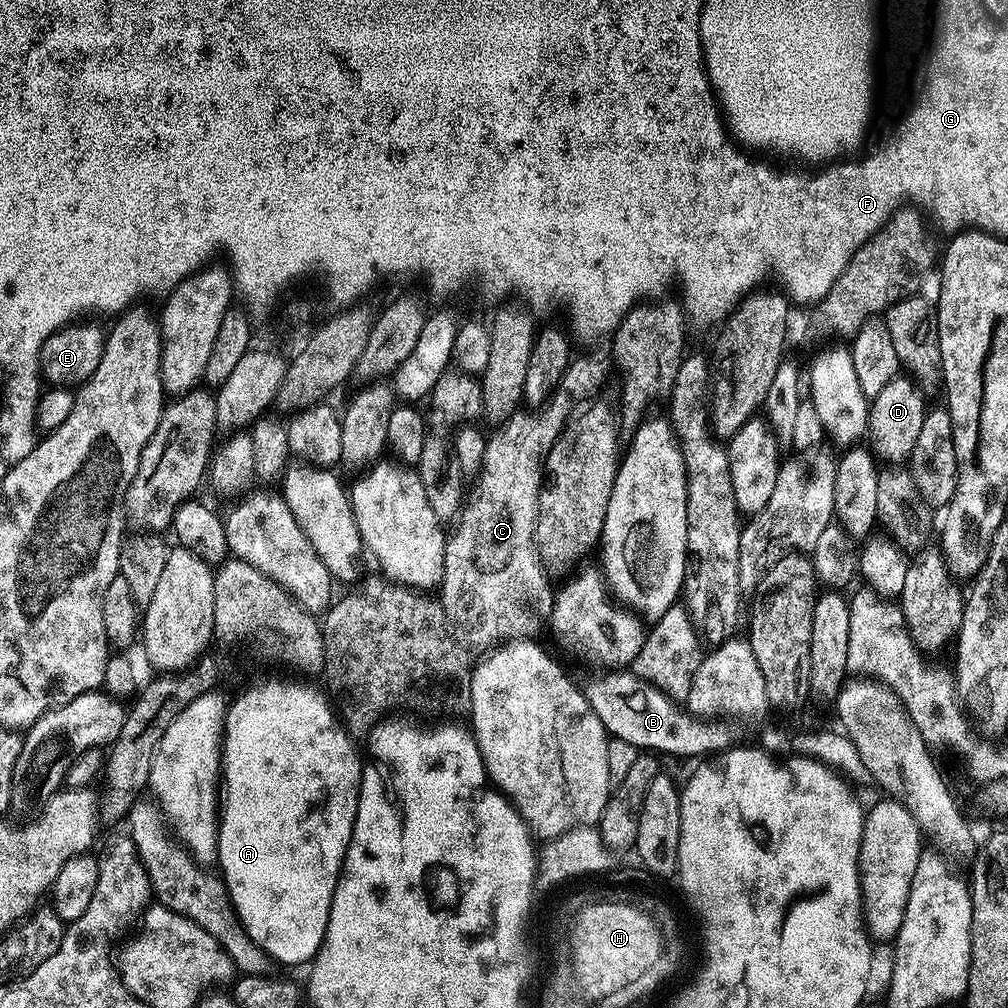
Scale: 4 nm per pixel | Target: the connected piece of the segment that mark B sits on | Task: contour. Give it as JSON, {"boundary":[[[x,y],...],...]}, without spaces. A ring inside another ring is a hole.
{"boundary":[[[608,670],[597,676],[600,676],[597,680],[583,685],[582,691],[613,740],[628,742],[638,750],[661,757],[711,758],[739,745],[736,744],[740,740],[740,728],[736,725],[739,723],[731,719],[693,716],[666,693],[659,692],[645,680],[639,680],[628,670]]]}

